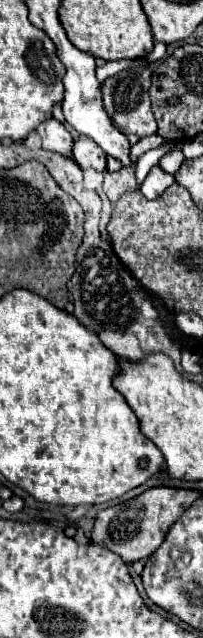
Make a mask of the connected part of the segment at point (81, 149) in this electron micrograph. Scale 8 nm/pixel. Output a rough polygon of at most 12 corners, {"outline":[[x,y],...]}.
{"outline":[[90,137],[74,141],[72,159],[82,169],[106,169],[104,151]]}

